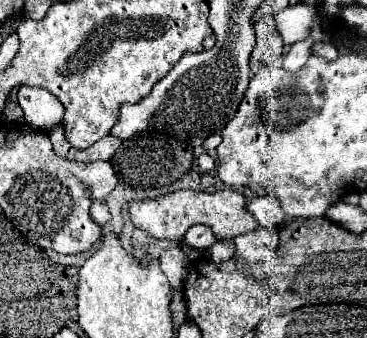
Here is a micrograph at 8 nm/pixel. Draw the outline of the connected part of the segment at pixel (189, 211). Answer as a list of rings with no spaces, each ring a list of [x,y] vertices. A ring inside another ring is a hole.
[[[224,189],[216,193],[200,193],[200,191],[174,191],[166,197],[158,197],[154,201],[140,201],[130,203],[130,217],[132,223],[158,239],[182,239],[184,233],[194,223],[204,223],[212,227],[218,239],[224,237],[238,237],[242,233],[258,229],[256,219],[244,209],[246,197],[234,189]]]

